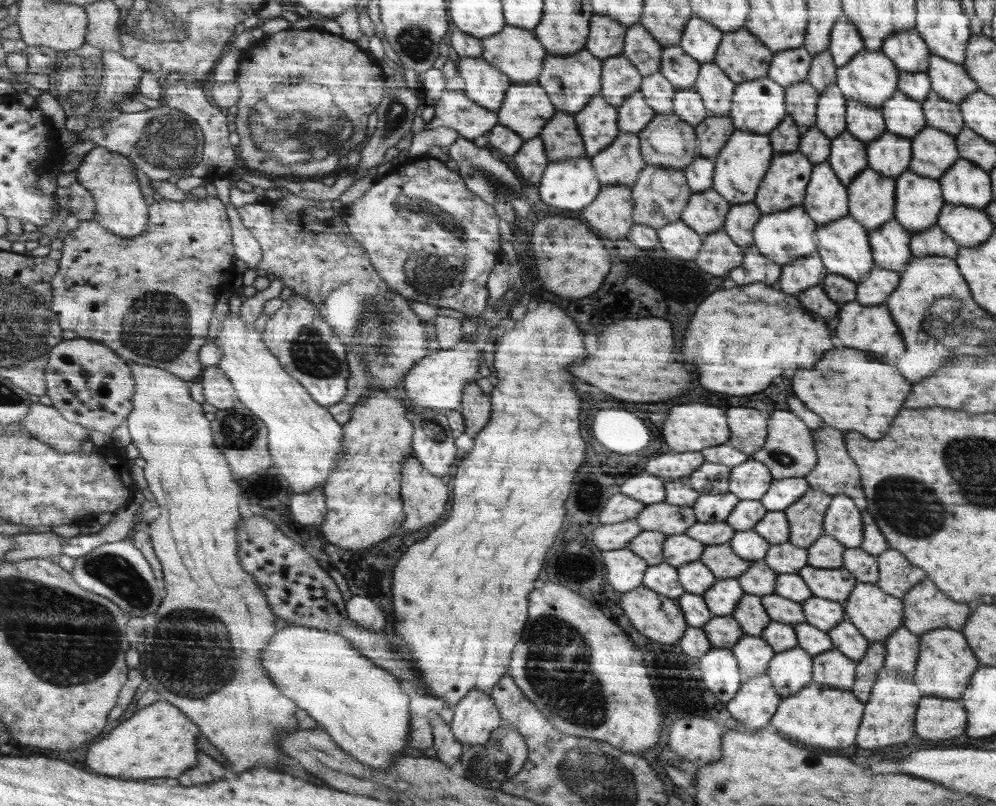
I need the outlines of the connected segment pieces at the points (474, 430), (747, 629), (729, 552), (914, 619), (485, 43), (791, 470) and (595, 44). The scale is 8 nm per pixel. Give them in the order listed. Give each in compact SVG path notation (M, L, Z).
M470 381L462 393L462 404L458 411L465 420L465 432L475 437L486 426L490 416L490 396L482 392L476 381Z
M744 593L731 614L741 624L744 635L761 636L771 618L768 616L760 595Z
M729 543L705 545L706 552L702 553L700 561L716 576L716 580L738 578L753 564L738 555Z
M928 578L926 582L914 586L914 590L910 590L901 599L906 602L906 622L903 627L917 635L934 628L962 630L970 614L970 608L966 604L958 604L946 598Z
M507 24L505 28L498 34L494 34L488 38L481 39L483 52L481 57L486 62L491 63L514 83L536 83L542 66L544 66L544 58L548 51L542 46L537 35L530 30L524 30L516 26Z
M778 410L770 416L770 436L762 449L749 456L752 460L763 462L769 467L770 474L774 479L781 478L800 478L805 477L814 466L817 465L817 454L815 446L812 446L812 436L810 430L804 426L804 422L794 416L788 410Z
M594 12L594 18L589 27L589 38L586 40L588 44L585 45L585 49L596 58L605 61L610 56L622 54L625 44L624 34L627 32L622 23Z

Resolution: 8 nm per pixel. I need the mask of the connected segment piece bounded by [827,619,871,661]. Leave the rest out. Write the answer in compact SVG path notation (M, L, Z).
M842 620L830 629L832 648L842 651L848 658L859 661L869 650L870 640L849 620Z

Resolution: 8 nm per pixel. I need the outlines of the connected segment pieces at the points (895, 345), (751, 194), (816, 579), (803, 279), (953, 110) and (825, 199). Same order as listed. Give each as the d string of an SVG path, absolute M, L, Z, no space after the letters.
M854 300L840 306L838 318L840 319L835 328L836 335L846 348L858 348L858 350L870 350L874 354L882 354L882 360L890 364L896 364L896 360L905 353L905 340L886 304L864 306Z
M738 130L738 134L734 134L734 138L730 140L730 146L722 150L722 158L714 158L716 170L712 189L724 196L732 205L753 203L758 186L770 168L770 160L772 160L772 148L769 135Z
M807 564L797 573L804 579L813 596L834 599L841 604L846 602L858 584L853 574L843 566L836 570L820 570Z
M818 252L810 255L806 259L781 266L778 288L784 294L796 296L796 294L800 294L800 292L804 292L812 286L821 285L830 273L821 262Z
M932 89L922 102L927 126L957 135L965 127L959 104L940 98Z
M829 161L812 168L810 182L802 202L803 210L813 218L817 227L840 221L848 214L848 196Z

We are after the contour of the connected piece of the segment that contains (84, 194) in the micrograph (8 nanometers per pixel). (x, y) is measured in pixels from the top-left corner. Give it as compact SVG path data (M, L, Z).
M77 181L69 187L60 187L57 193L57 202L60 207L83 222L94 221L97 216L97 201L82 182Z

